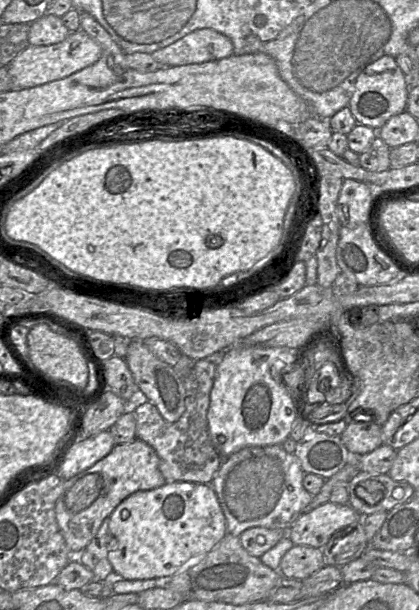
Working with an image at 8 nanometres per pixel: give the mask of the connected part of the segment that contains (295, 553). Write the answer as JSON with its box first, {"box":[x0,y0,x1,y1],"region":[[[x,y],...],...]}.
{"box":[279,545,324,581],"region":[[[294,545],[282,557],[279,572],[283,577],[303,581],[324,566],[320,549]]]}

